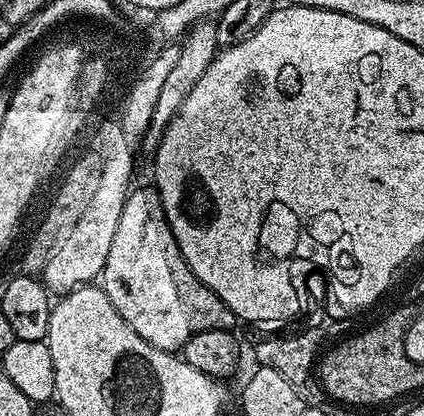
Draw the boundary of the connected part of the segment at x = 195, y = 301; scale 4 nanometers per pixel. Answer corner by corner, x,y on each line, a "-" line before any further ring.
133,187
126,198
126,206
122,206
122,218
118,218
118,230
114,233
114,243
110,245
110,254
106,257
106,266
102,273
104,293
114,302
114,310
126,318
128,325
150,346
158,346
158,350
179,353
187,340
194,334
222,328
235,329
238,321
236,315
202,283
190,270
190,266
182,258
178,242
172,233
172,227
162,206
162,198
155,187

